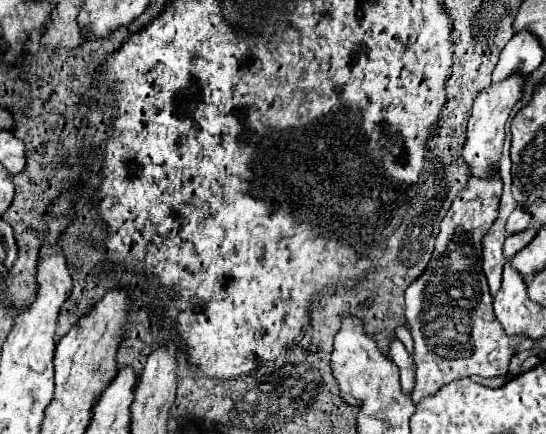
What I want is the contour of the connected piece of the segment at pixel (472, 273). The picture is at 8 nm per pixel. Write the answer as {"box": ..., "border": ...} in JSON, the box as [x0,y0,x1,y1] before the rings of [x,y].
{"box":[406,178,522,404],"border":[[[468,178],[468,184],[454,198],[450,210],[446,212],[440,234],[436,238],[436,250],[424,274],[414,280],[406,290],[406,320],[414,338],[414,362],[416,362],[416,386],[412,392],[412,402],[418,404],[422,398],[432,396],[442,386],[458,378],[468,376],[506,376],[514,348],[522,342],[522,336],[506,336],[500,322],[492,312],[492,296],[488,292],[486,276],[482,272],[482,236],[490,230],[492,222],[498,216],[498,198],[502,194],[502,180],[476,180]]]}

